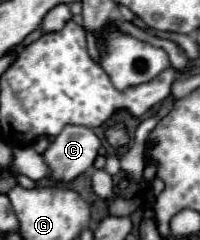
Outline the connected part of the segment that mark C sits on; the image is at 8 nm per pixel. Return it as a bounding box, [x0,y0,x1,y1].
[43,125,101,183]

